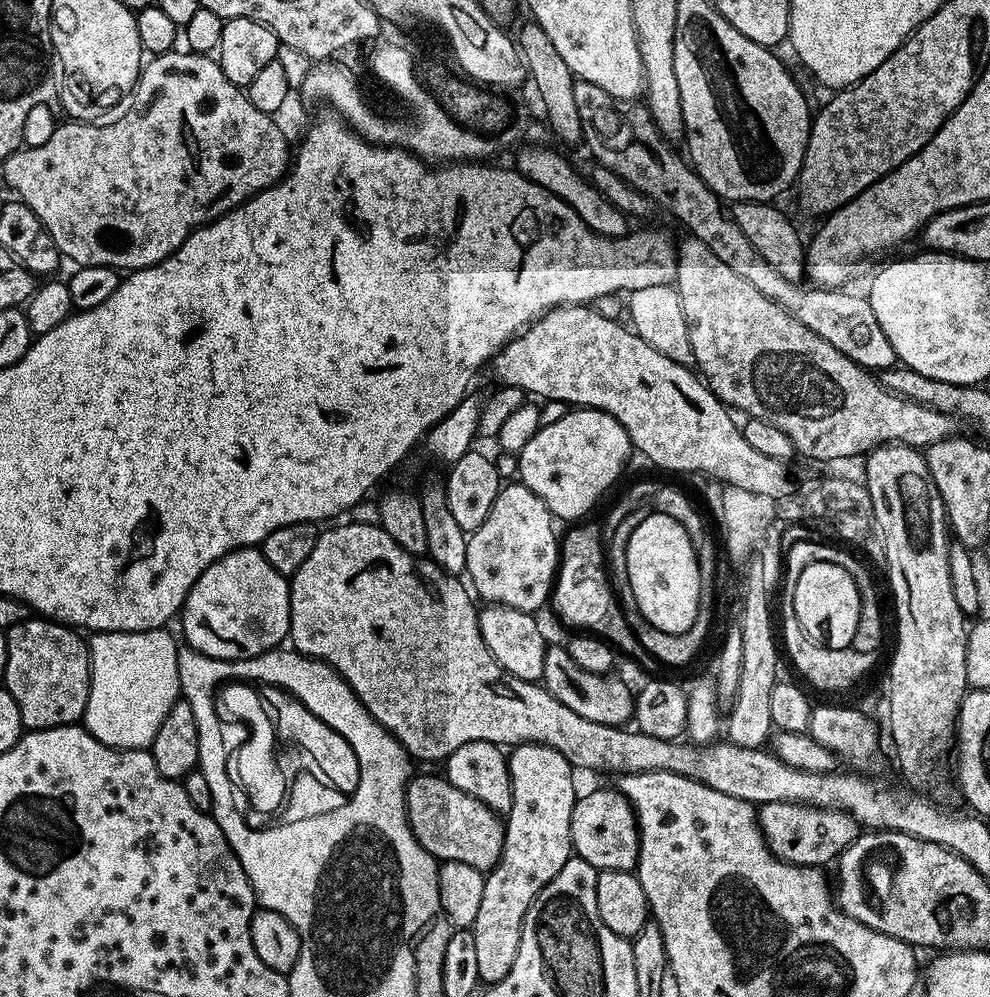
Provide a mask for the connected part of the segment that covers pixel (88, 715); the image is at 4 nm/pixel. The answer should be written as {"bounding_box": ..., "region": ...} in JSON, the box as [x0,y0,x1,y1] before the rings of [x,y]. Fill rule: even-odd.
{"bounding_box":[83,628,181,748],"region":[[[164,628],[145,632],[98,632],[87,641],[92,666],[83,727],[111,748],[143,748],[152,743],[162,718],[181,699],[178,640]]]}

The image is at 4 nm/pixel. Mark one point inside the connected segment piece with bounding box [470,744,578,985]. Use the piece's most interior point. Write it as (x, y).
(537, 843)

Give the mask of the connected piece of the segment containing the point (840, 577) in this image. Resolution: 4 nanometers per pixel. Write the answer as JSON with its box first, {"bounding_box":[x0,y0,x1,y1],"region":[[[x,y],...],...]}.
{"bounding_box":[792,558,860,648],"region":[[[828,558],[813,559],[812,564],[802,570],[798,586],[794,586],[792,601],[794,614],[798,614],[798,622],[807,636],[831,648],[852,647],[860,621],[860,592],[842,566]]]}

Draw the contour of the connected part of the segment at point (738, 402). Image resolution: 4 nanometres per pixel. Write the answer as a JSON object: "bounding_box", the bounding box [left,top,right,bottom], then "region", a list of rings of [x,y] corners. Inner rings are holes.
{"bounding_box":[674,234,957,460],"region":[[[691,234],[685,237],[676,249],[674,287],[682,302],[682,314],[686,314],[695,367],[725,406],[741,408],[745,417],[778,426],[778,430],[790,438],[793,449],[812,460],[844,460],[847,456],[856,456],[859,452],[867,454],[881,444],[893,442],[926,450],[934,442],[957,435],[957,417],[887,392],[869,369],[834,350],[830,342],[818,338],[814,330],[802,326],[798,318],[770,302],[766,294],[758,294],[746,278],[720,261],[706,242]]]}

